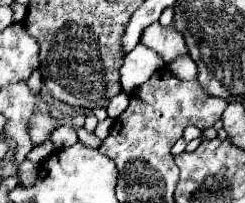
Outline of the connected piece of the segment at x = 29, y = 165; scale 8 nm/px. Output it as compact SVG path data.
M26 159L18 167L18 177L20 182L27 186L34 184L38 176L38 166Z

